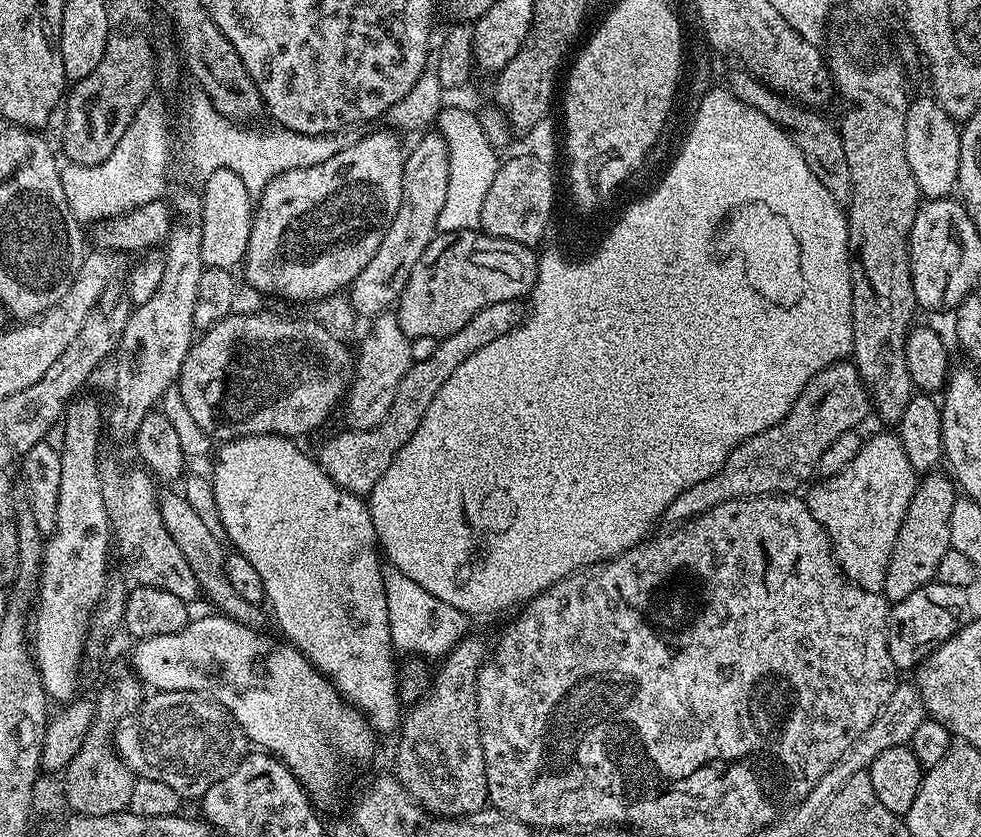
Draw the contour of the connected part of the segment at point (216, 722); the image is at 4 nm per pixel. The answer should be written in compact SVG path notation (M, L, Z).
M153 691L137 712L127 716L116 727L114 743L120 761L139 779L166 782L166 786L181 798L204 796L214 782L227 778L250 751L250 741L240 729L240 723L218 701L203 692Z

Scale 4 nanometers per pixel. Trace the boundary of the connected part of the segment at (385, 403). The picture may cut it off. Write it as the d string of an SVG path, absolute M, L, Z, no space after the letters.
M395 311L383 312L371 321L368 333L360 344L360 356L354 362L354 375L352 385L346 393L344 420L353 432L365 432L377 428L390 410L394 402L394 394L398 394L398 386L408 369L414 363L412 356L413 341L400 329L400 323Z

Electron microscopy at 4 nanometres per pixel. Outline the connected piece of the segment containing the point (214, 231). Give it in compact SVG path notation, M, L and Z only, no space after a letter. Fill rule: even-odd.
M220 168L218 171L209 173L205 177L204 190L200 192L203 206L202 224L202 260L205 268L235 269L243 263L245 252L249 246L250 230L254 219L254 204L252 194L246 190L245 183L238 174L234 174L228 168Z

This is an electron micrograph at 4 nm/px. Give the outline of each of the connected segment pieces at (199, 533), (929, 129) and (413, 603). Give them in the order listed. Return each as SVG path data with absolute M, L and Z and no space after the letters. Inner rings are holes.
M166 490L160 492L162 522L166 526L166 530L170 530L170 538L174 538L174 546L178 546L178 550L182 550L182 558L186 558L190 570L194 570L194 578L200 583L200 596L208 599L216 607L213 609L219 615L228 616L229 619L236 620L237 623L244 624L248 628L259 629L261 627L261 609L255 604L247 604L242 598L238 598L234 586L230 586L230 582L226 578L224 569L226 548L221 537L210 534L210 529L203 524L202 518L190 506L187 498L179 491L176 492L166 492Z
M913 99L906 114L906 162L914 170L921 197L942 200L953 195L960 161L960 128L935 99Z
M389 567L384 573L386 586L386 606L390 618L390 634L393 649L413 652L416 656L436 656L443 658L459 640L469 635L470 617L462 610L454 610L454 606L446 606L434 594L422 590L418 582L406 578L397 568Z

